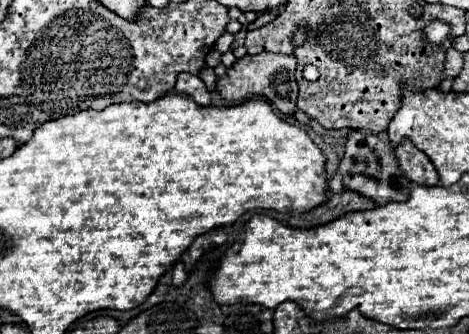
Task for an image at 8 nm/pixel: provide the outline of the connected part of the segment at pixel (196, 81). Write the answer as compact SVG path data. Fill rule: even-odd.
M180 73L174 91L176 91L176 93L186 93L186 95L190 95L198 105L210 105L210 93L208 93L204 81L202 81L198 75Z

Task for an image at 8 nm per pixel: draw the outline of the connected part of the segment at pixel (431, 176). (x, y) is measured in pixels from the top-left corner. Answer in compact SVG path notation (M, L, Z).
M404 139L396 149L396 159L400 161L400 169L404 169L404 175L416 183L416 185L438 185L438 173L434 165L428 161L428 157L416 149L410 139Z

